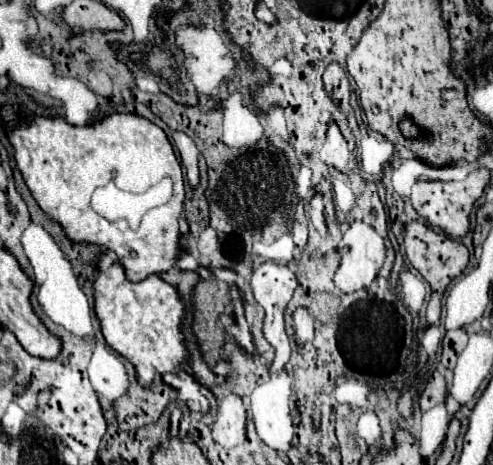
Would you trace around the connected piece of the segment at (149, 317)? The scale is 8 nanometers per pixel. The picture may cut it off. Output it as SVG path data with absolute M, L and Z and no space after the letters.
M114 263L110 269L100 271L94 281L94 311L106 343L134 365L140 385L148 387L156 373L178 371L186 363L188 353L180 333L184 305L178 291L158 275L148 275L144 281L132 283L124 277L124 267Z

